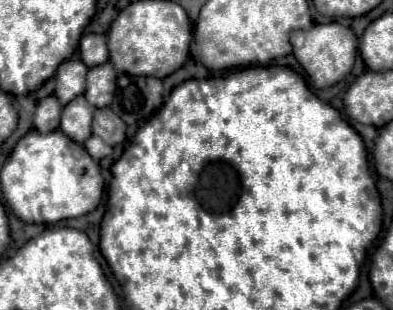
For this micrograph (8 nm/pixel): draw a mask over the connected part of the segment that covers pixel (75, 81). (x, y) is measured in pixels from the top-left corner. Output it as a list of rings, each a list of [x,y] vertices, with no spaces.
[[[66,60],[60,64],[56,72],[56,98],[62,106],[66,106],[72,98],[84,94],[86,90],[86,74],[88,66],[80,60]]]

